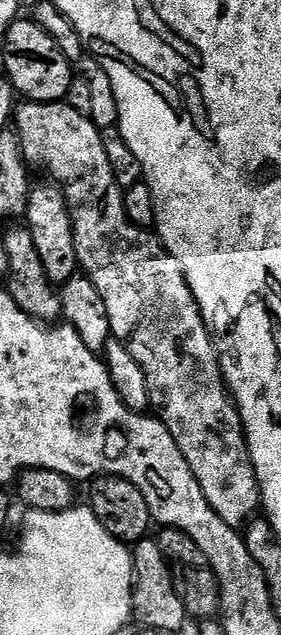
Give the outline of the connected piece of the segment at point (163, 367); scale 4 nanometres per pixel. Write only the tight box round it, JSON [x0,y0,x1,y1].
[16,103,262,530]

